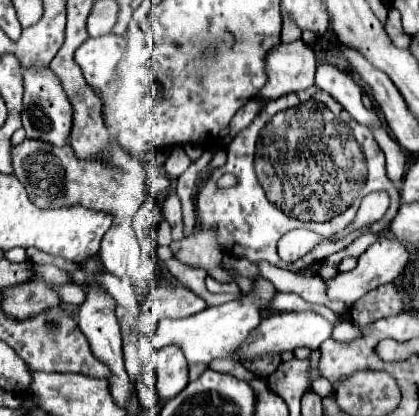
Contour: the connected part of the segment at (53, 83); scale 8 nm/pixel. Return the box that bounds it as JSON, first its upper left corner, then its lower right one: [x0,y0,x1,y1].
[21,68,73,146]

